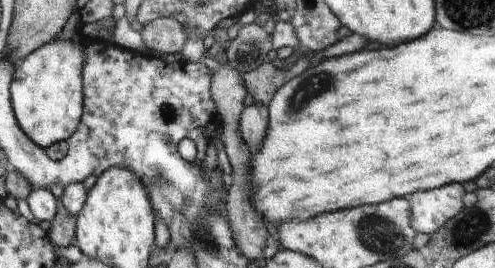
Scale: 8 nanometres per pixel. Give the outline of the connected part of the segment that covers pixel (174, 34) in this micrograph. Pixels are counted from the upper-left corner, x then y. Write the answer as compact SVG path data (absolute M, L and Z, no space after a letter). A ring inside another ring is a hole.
M160 17L146 24L141 31L148 50L162 54L172 54L183 50L187 34L174 17Z

